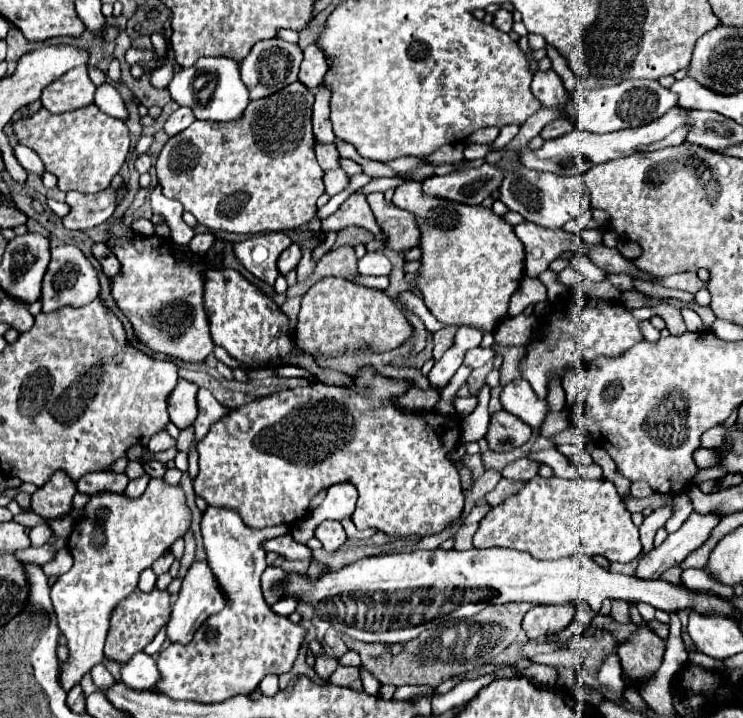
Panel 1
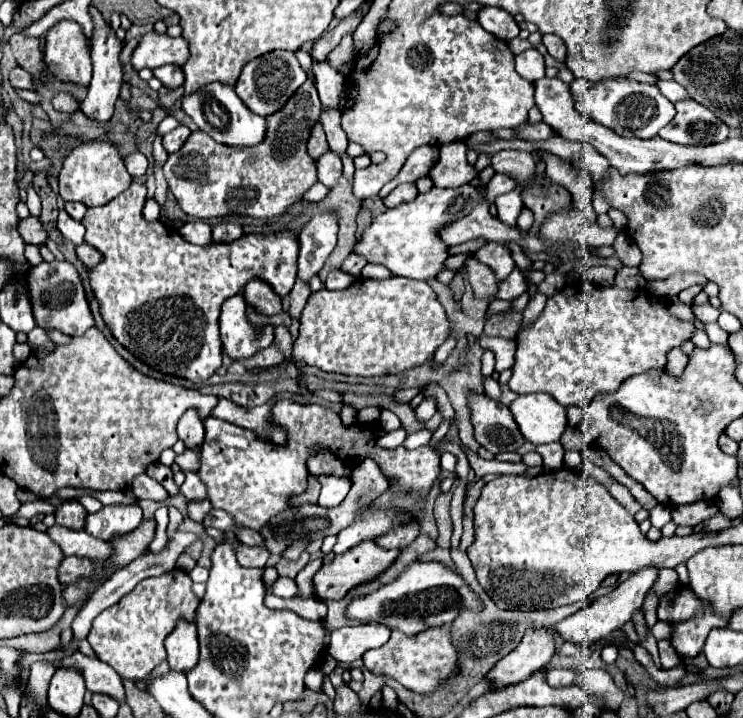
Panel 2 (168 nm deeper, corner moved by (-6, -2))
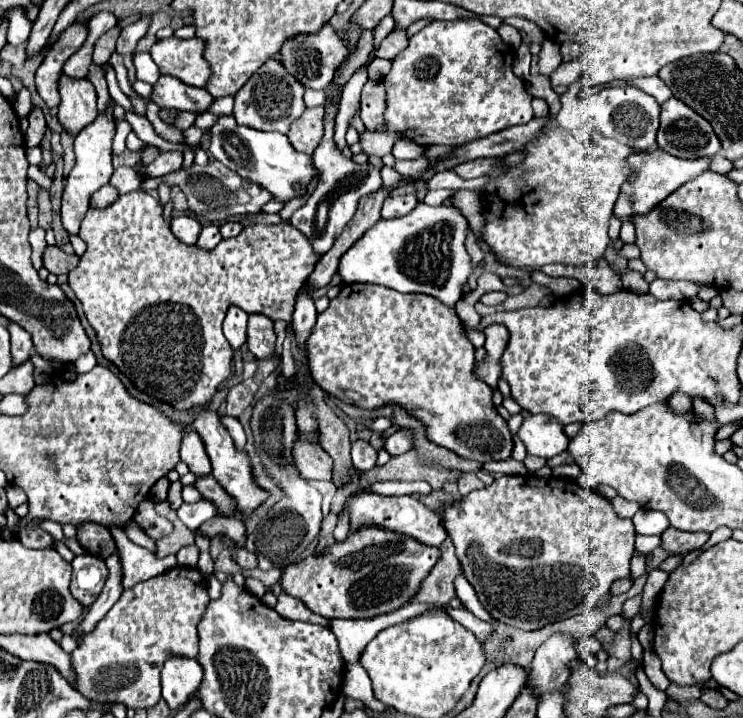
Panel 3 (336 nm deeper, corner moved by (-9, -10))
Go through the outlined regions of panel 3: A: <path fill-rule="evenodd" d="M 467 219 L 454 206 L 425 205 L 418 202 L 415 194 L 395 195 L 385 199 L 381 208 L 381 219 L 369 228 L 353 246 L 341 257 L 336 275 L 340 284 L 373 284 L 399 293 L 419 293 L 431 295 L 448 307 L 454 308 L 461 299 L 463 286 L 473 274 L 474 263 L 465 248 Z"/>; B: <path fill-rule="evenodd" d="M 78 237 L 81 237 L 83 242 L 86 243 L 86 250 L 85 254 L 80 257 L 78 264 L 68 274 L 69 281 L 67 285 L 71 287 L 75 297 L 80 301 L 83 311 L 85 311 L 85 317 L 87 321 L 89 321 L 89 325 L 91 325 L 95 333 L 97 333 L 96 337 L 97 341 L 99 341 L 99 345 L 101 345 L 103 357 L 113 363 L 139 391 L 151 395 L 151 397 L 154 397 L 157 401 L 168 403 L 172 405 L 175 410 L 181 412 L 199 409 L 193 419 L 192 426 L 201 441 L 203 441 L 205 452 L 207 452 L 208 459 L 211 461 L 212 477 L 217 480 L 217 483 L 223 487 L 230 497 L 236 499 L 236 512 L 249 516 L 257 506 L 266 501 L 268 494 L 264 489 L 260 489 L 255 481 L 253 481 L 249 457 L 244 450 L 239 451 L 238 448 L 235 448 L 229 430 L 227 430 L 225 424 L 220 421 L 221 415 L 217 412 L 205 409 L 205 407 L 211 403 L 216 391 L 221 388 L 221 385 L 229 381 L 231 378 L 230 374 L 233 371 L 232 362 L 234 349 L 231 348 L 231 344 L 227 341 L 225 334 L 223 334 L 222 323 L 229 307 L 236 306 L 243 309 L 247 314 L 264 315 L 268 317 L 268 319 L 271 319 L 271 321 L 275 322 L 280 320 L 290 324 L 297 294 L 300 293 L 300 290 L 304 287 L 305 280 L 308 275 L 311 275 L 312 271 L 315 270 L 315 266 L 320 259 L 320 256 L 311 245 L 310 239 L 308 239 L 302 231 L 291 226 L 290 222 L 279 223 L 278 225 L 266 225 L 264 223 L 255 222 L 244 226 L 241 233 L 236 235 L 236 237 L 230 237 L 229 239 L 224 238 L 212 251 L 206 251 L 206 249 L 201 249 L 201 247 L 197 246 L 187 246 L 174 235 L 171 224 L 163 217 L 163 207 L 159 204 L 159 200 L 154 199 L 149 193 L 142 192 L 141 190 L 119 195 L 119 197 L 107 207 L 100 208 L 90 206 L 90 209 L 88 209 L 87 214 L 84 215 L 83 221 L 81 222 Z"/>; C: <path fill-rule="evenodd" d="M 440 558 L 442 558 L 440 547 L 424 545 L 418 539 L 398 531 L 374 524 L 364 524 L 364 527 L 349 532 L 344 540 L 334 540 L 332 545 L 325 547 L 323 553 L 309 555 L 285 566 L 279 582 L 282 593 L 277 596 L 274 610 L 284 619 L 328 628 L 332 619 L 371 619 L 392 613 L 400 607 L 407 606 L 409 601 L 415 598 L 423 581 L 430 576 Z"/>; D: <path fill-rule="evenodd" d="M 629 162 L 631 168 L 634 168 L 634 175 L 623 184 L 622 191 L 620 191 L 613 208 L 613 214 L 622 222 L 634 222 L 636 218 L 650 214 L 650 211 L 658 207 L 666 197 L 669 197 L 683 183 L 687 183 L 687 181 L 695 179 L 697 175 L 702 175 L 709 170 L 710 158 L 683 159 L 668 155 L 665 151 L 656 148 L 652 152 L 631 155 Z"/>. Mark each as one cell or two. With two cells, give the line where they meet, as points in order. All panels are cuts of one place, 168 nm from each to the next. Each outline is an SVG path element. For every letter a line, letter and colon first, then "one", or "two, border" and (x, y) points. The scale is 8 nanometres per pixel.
A: two, border (418, 202), (403, 216), (381, 218)
B: one
C: two, border (282, 593), (296, 597), (316, 614), (322, 615), (329, 620)
D: one

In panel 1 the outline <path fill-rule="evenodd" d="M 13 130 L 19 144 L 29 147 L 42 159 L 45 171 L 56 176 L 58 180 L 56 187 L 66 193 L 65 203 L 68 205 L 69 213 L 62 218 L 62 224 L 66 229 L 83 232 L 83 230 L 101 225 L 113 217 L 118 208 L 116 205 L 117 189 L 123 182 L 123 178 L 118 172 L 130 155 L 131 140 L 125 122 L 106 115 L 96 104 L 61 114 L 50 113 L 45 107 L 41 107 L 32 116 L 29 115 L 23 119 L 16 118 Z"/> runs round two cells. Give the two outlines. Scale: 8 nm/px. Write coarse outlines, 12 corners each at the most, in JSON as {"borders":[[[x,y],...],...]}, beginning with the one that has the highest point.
{"borders":[[[96,104],[16,118],[56,187],[109,190],[127,125]],[[117,174],[101,193],[70,191],[62,218],[66,229],[83,232],[113,217]]]}

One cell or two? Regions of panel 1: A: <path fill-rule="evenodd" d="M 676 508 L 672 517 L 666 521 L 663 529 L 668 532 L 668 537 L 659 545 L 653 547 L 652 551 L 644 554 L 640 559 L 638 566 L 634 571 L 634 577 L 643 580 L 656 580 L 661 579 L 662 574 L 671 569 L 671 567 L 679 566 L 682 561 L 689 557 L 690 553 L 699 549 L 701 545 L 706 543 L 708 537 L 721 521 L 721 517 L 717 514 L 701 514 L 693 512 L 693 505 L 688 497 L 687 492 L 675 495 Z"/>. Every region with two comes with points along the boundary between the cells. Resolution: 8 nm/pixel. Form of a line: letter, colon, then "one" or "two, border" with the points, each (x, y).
A: two, border (693, 512), (676, 530), (668, 534)

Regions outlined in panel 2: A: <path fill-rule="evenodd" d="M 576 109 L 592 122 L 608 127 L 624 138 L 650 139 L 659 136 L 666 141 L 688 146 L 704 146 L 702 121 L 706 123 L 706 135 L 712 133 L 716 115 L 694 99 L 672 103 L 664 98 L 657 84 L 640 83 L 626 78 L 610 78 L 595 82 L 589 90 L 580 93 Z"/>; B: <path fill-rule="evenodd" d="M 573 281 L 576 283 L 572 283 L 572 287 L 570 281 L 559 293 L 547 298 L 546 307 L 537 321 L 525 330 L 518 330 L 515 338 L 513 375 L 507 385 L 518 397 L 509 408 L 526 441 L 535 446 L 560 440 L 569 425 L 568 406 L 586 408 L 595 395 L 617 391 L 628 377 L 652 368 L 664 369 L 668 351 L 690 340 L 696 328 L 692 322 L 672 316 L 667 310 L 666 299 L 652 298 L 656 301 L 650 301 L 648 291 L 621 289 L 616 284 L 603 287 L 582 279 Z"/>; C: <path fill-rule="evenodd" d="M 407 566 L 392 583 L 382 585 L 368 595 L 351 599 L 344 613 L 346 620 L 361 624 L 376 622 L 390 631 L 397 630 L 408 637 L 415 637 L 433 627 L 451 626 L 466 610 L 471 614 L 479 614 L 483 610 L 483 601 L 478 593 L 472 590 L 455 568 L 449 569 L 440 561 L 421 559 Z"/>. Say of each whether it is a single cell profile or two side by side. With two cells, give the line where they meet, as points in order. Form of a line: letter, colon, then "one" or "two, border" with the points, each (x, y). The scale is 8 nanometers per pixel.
A: two, border (675, 104), (675, 115), (657, 133), (658, 135)
B: two, border (518, 394), (537, 391), (547, 392), (566, 408)
C: one

